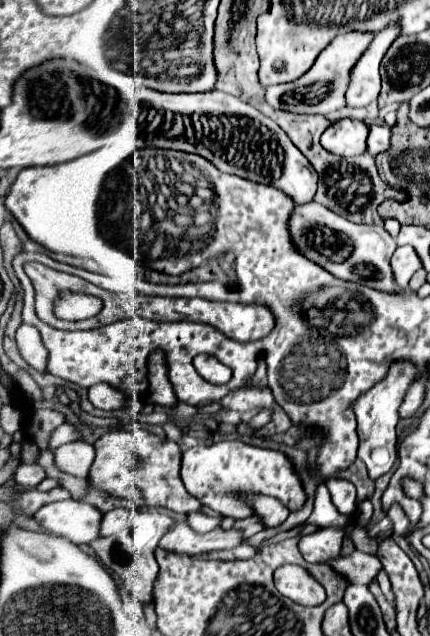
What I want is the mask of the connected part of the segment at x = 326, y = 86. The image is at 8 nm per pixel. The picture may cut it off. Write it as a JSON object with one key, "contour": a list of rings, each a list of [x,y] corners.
{"contour":[[[346,32],[336,36],[316,58],[312,68],[302,74],[294,82],[278,84],[278,86],[268,86],[266,88],[266,100],[272,104],[276,110],[286,110],[286,112],[296,112],[296,114],[328,114],[334,110],[344,108],[344,92],[348,84],[348,76],[356,60],[362,56],[362,52],[368,48],[370,40],[374,36],[368,32]]]}

